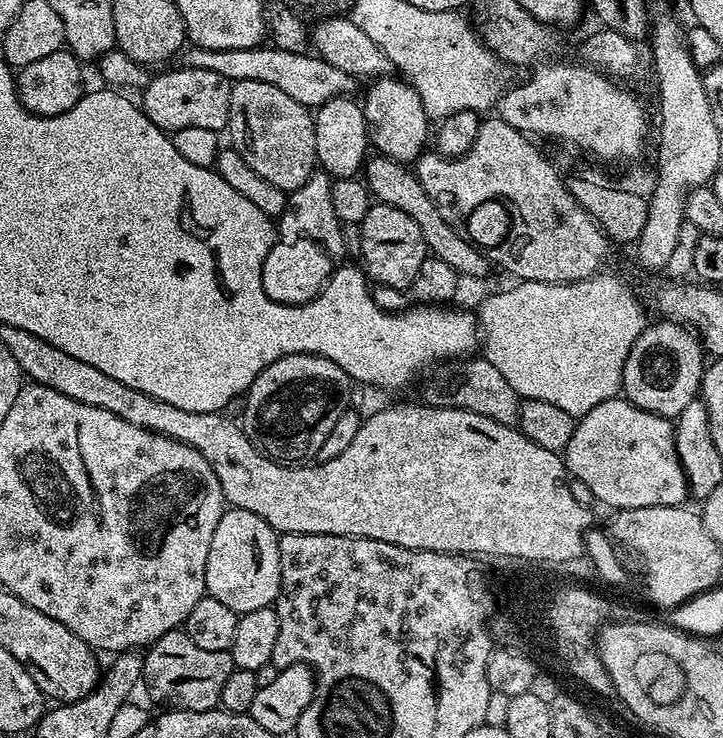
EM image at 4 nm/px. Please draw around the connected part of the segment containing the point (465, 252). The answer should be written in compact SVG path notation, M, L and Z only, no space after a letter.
M376 154L365 163L362 176L368 185L368 191L379 203L394 206L402 210L402 214L414 218L418 230L422 230L422 238L428 243L429 253L435 259L446 262L446 266L453 268L461 277L487 274L488 260L484 257L487 255L460 232L456 233L457 229L448 224L442 214L438 214L438 206L434 206L432 196L422 190L422 182L418 182L415 171L407 163Z

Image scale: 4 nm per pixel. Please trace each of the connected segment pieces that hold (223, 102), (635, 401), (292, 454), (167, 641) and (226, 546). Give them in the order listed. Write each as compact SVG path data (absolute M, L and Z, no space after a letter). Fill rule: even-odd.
M187 66L172 68L169 72L160 72L149 79L142 90L144 97L138 103L144 109L146 118L154 122L169 134L178 130L186 130L190 126L202 126L202 130L214 130L223 133L228 127L230 118L230 94L233 81L222 78L222 74L214 74L214 70L198 70Z
M661 319L659 323L649 323L644 332L638 334L634 346L630 346L630 354L624 363L622 392L631 404L650 414L675 418L682 414L682 410L686 410L686 406L690 406L692 400L697 399L700 384L704 380L706 353L700 337L691 328L666 319Z
M290 354L278 358L278 362L262 369L258 378L254 378L254 382L247 390L246 399L243 401L245 402L243 430L251 438L254 447L259 448L272 460L277 462L311 461L319 457L322 442L326 442L334 422L338 422L338 418L342 418L342 414L349 407L348 384L350 385L350 377L342 370L342 366L330 362L330 358L325 356Z
M182 631L162 634L143 653L143 683L158 699L172 710L181 712L211 712L219 705L222 698L222 686L226 678L236 671L231 652L202 650L190 642L188 635Z
M229 507L210 542L204 590L238 614L275 605L280 594L280 542L276 529L258 514L250 514L250 510Z

